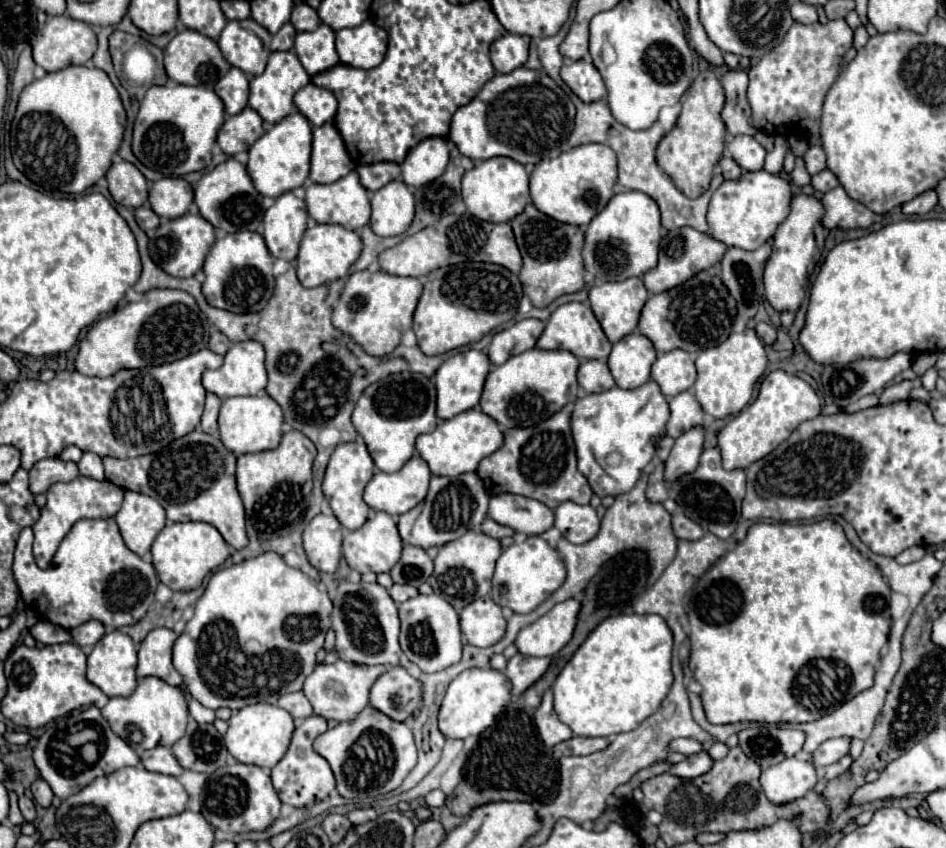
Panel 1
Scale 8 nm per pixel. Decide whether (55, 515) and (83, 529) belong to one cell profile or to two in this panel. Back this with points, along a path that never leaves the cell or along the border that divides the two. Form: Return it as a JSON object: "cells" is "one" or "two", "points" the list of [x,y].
{"cells":"two","points":[[31,529],[31,546],[35,563],[41,569],[46,569],[51,564],[61,541],[79,519],[114,518]]}

